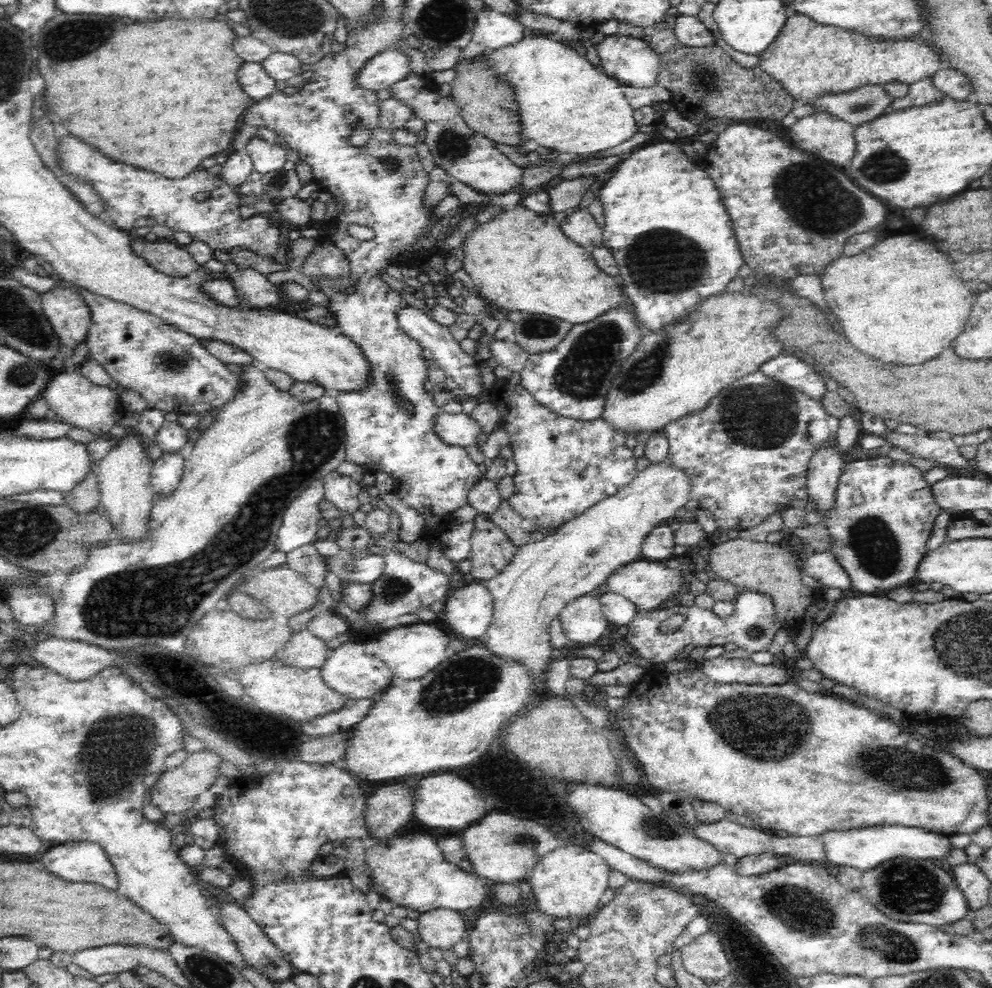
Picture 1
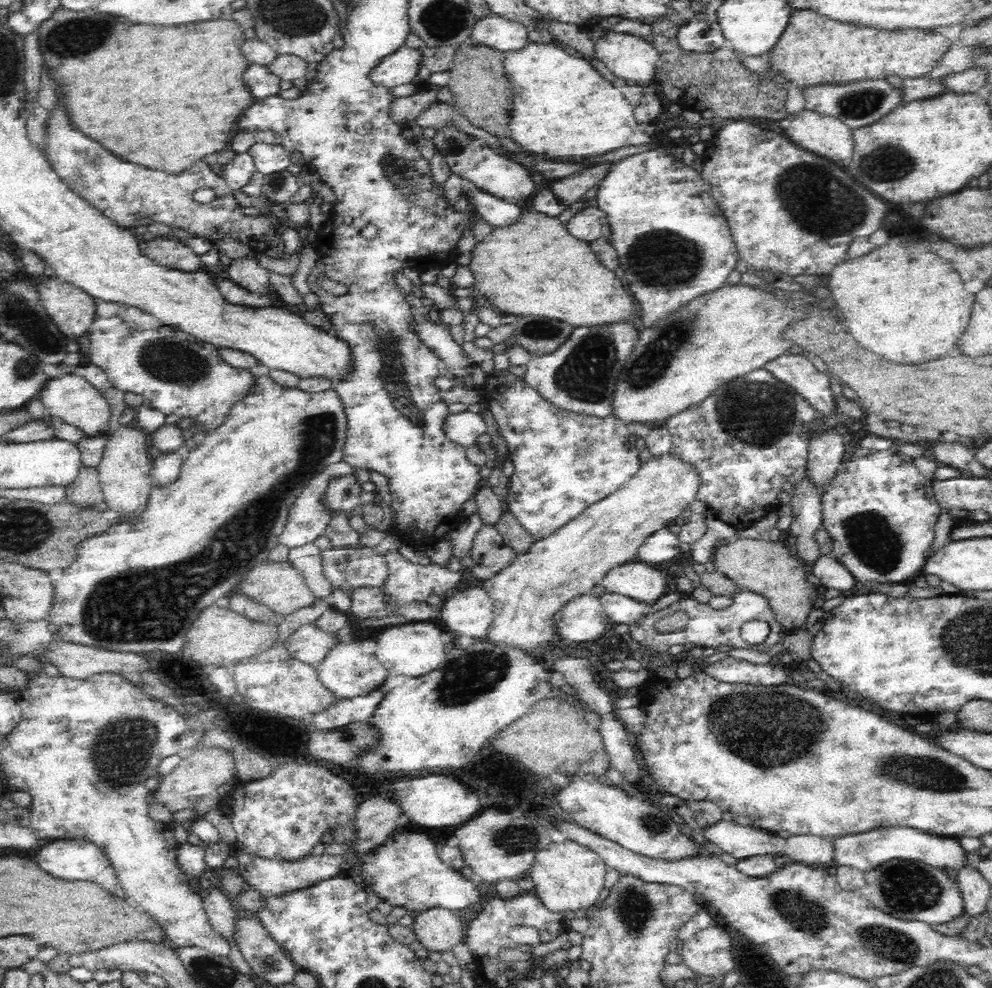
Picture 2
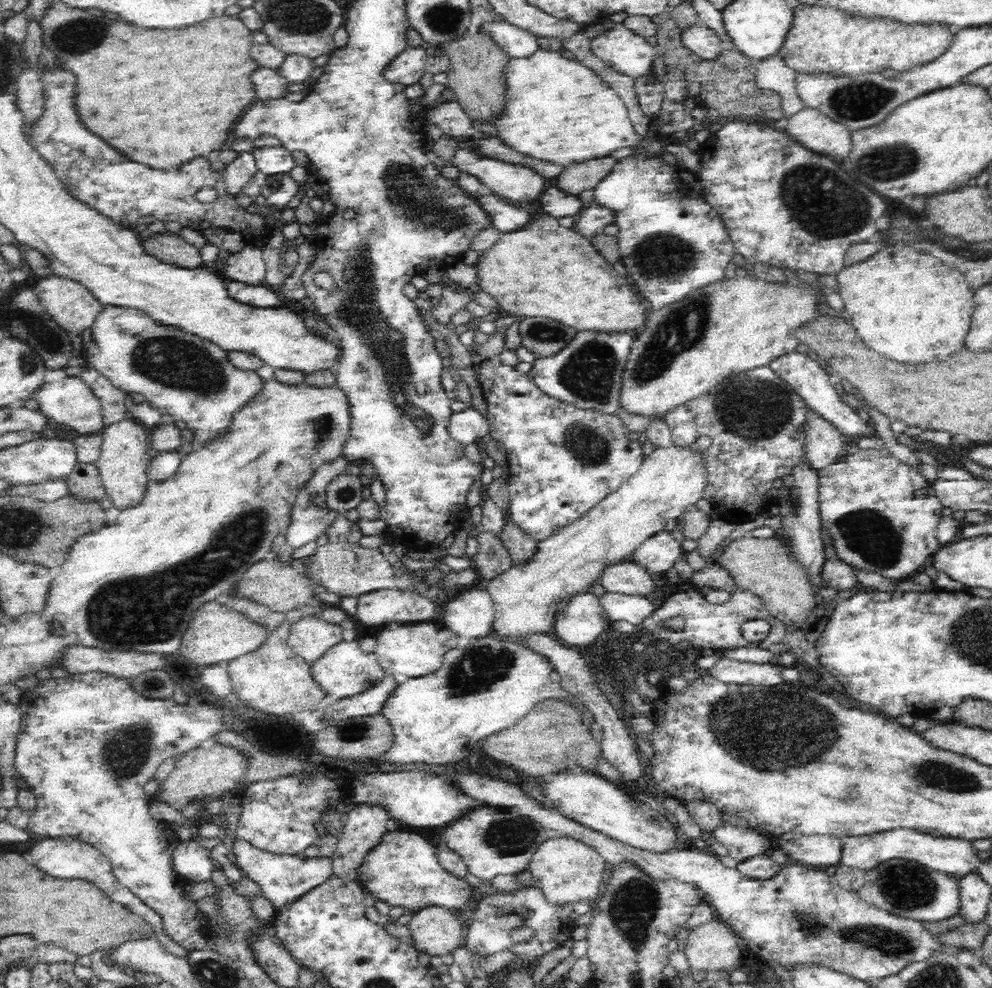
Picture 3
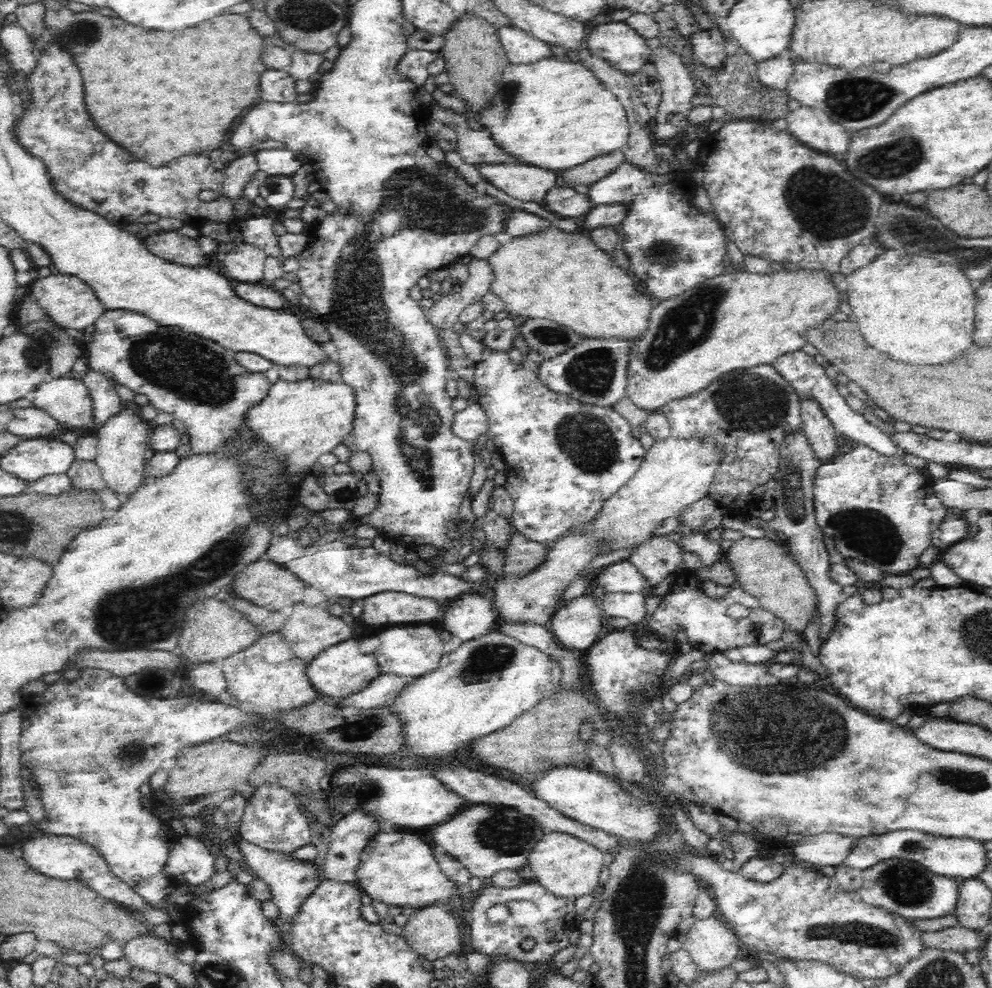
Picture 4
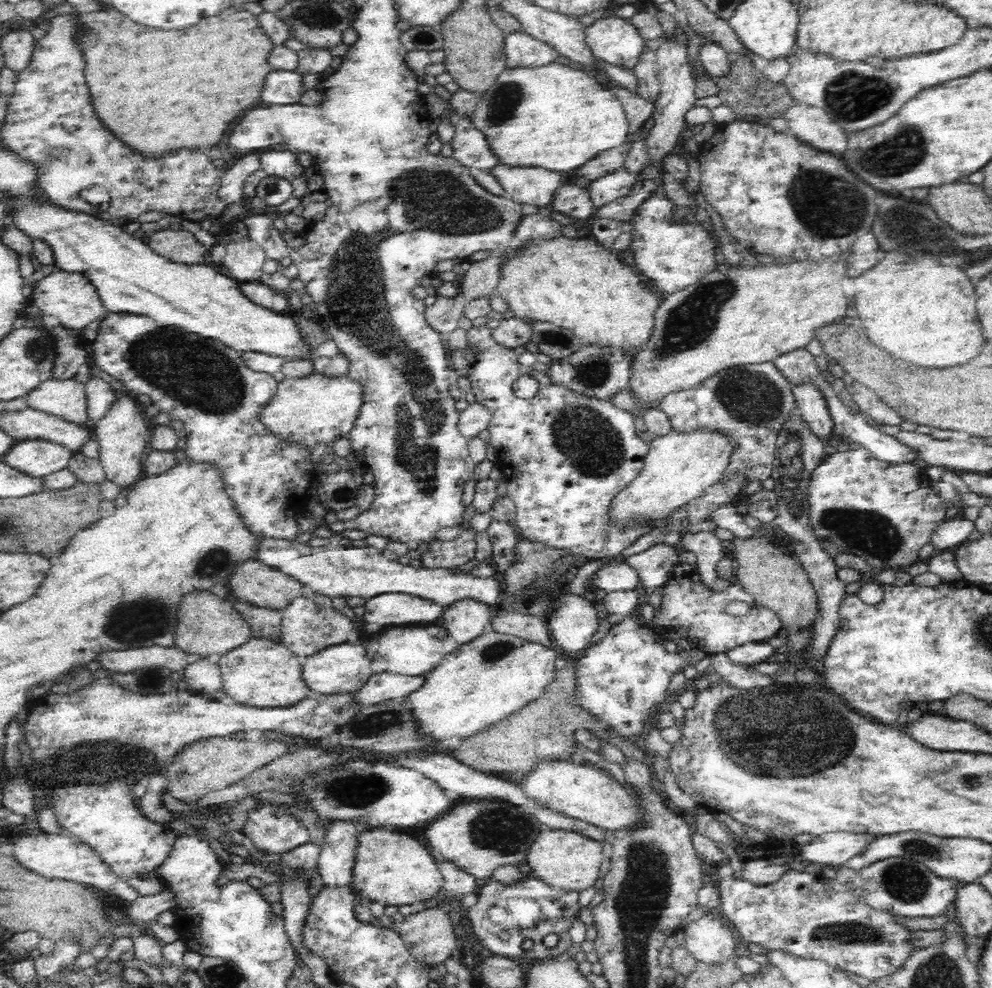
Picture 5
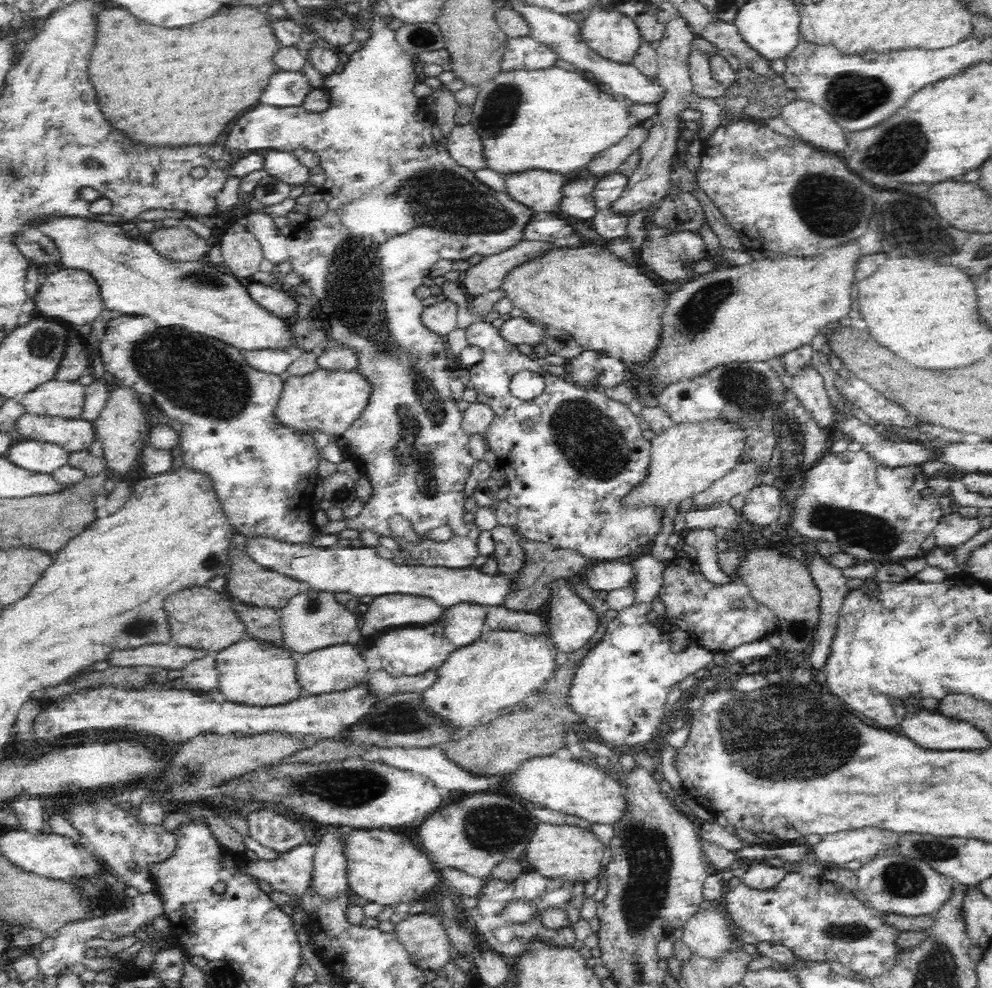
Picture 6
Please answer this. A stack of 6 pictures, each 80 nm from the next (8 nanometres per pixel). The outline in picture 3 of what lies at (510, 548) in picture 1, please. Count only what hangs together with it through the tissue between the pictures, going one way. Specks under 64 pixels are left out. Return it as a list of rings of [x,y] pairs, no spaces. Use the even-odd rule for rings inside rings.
[[[479,530],[475,538],[478,550],[473,557],[472,566],[478,571],[480,578],[486,582],[504,574],[511,567],[511,560],[500,537]]]

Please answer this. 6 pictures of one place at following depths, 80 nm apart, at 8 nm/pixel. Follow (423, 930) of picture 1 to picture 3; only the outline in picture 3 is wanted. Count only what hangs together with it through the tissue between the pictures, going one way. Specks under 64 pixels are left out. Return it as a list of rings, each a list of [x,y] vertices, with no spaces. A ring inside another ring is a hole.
[[[427,906],[412,913],[412,918],[407,927],[412,935],[414,948],[424,952],[428,956],[442,957],[444,954],[454,952],[458,946],[462,946],[462,926],[457,918],[454,918],[455,911],[442,908],[441,906]]]

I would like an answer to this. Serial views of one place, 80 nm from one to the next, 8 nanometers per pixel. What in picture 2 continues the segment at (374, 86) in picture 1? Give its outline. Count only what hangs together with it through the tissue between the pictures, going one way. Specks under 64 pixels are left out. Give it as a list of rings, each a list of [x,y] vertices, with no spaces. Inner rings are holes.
[[[405,45],[378,64],[370,78],[376,83],[388,87],[402,86],[414,82],[420,66],[422,66],[422,48],[409,48]]]

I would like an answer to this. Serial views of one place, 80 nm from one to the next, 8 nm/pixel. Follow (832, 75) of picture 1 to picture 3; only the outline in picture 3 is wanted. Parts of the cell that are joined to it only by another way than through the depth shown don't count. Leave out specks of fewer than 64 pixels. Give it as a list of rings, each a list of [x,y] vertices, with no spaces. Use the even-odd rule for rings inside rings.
[[[802,3],[794,8],[794,20],[778,55],[786,59],[786,64],[796,72],[830,72],[837,75],[857,75],[881,72],[885,68],[906,70],[911,66],[923,65],[938,58],[953,43],[954,34],[950,25],[944,23],[905,23],[890,17],[868,17],[856,15],[830,5],[810,5]]]

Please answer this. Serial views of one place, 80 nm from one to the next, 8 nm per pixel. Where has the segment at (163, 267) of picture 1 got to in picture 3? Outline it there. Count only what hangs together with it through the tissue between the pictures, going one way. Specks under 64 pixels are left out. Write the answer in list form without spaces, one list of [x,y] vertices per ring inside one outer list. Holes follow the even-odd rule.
[[[161,232],[142,240],[146,254],[180,267],[203,267],[200,249],[185,242],[179,234]]]

